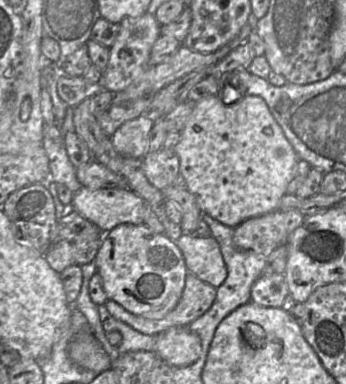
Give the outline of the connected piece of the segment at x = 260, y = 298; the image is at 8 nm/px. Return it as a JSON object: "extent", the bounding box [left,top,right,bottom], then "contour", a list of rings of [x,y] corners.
{"extent":[251,274,289,308],"contour":[[[262,274],[251,289],[252,302],[272,308],[280,308],[289,294],[284,274]]]}

